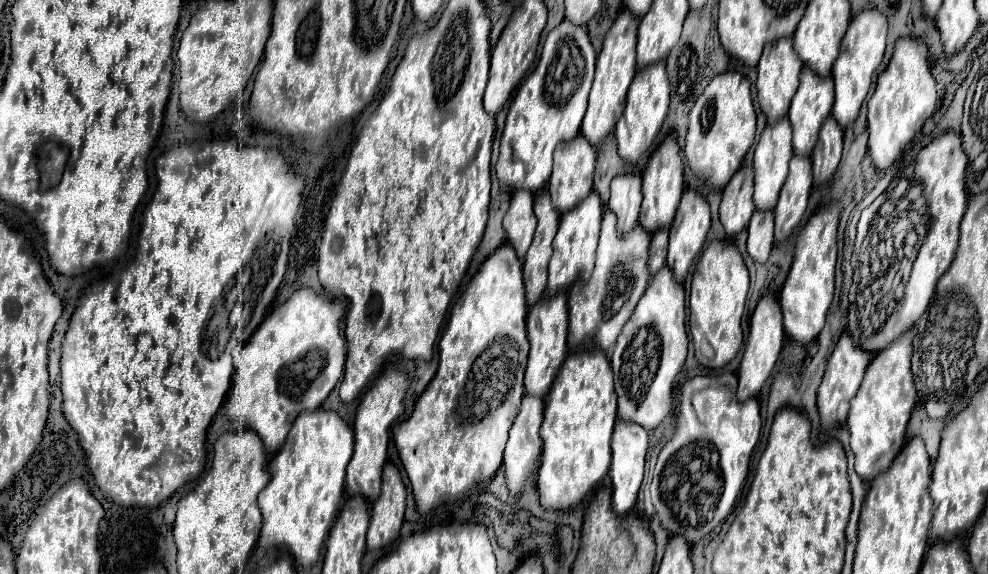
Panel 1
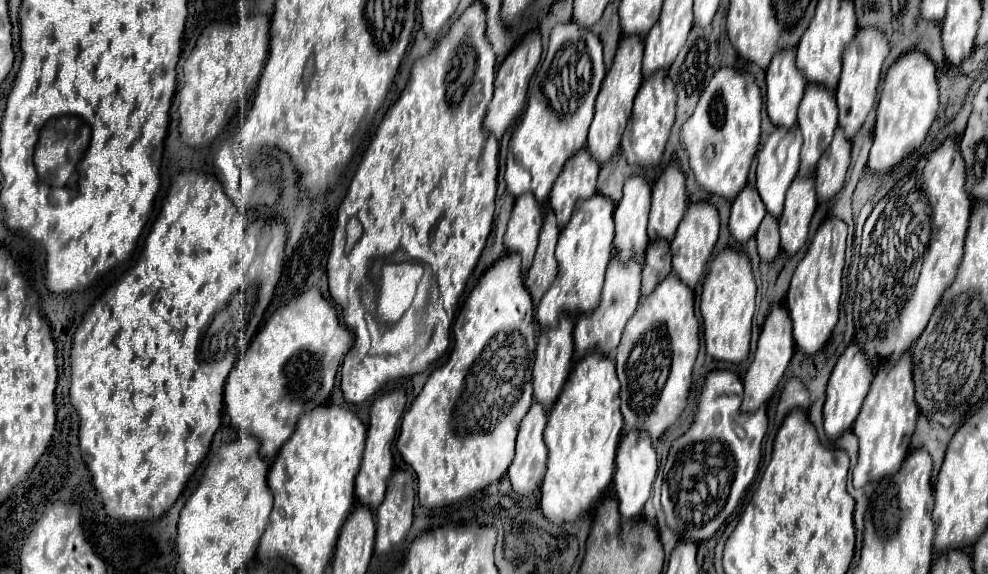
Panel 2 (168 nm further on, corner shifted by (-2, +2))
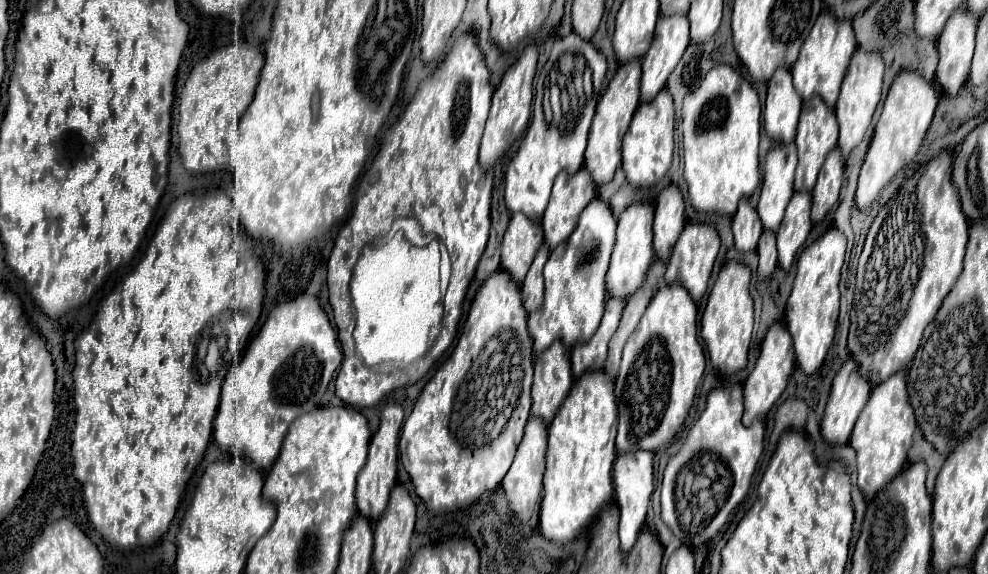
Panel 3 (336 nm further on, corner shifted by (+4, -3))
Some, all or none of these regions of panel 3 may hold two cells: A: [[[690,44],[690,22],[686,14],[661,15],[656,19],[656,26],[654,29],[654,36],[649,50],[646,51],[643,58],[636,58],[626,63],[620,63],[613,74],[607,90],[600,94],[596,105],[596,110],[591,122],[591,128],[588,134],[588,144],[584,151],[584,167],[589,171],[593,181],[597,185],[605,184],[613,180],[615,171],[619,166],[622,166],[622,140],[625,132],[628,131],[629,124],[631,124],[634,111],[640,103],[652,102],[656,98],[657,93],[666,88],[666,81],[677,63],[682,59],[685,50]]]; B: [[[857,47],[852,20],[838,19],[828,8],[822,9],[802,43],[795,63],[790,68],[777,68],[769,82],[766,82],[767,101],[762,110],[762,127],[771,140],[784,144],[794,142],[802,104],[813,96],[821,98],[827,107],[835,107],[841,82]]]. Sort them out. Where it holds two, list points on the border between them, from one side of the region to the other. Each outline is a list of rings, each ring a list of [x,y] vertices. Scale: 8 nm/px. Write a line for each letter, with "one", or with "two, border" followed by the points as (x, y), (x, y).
A: two, border (642, 58), (639, 80), (640, 102)
B: two, border (790, 68), (792, 87), (803, 101)

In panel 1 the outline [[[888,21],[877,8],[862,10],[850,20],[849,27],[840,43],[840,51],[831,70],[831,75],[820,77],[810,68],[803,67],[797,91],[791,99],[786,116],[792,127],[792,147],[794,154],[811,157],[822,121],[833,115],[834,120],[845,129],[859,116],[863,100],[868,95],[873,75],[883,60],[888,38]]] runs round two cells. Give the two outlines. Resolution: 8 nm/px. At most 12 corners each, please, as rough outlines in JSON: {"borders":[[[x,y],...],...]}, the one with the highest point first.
{"borders":[[[850,20],[830,75],[831,115],[852,125],[883,60],[888,21]],[[803,67],[786,116],[794,154],[811,157],[834,81]]]}

